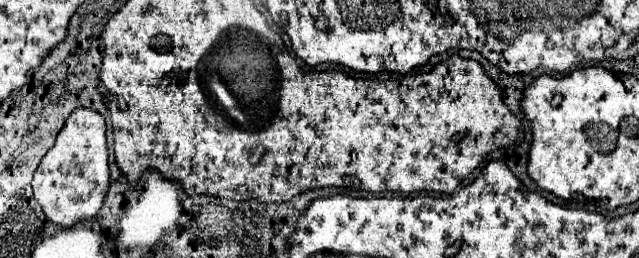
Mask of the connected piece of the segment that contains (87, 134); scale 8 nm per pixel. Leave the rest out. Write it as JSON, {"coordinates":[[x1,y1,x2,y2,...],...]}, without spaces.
{"coordinates":[[78,108,70,114,60,130,56,144,42,158,34,180,34,198,40,202,46,218,60,226,72,226,90,220,100,210,108,192,108,152,106,152,106,124,104,118,90,110]]}

